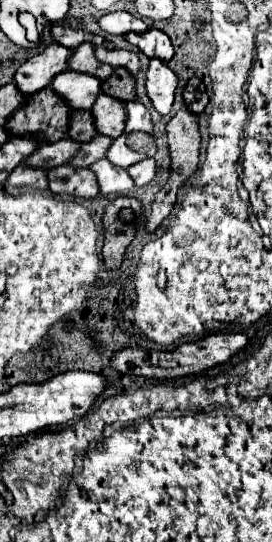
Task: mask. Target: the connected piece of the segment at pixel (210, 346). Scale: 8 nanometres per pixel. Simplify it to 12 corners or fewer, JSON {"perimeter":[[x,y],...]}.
{"perimeter":[[212,333],[174,351],[122,349],[120,373],[194,375],[244,351],[244,333]]}

